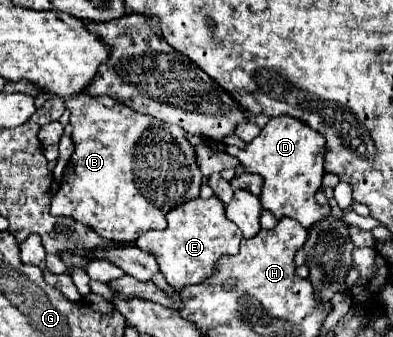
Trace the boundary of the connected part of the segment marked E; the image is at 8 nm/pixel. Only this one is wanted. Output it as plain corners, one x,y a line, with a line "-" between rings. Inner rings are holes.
215,196
209,200
193,198
191,202
183,202
183,206
167,214
167,222
169,226
165,230
151,230
139,236
135,246
157,258
165,280
177,290
209,278
215,270
215,262
223,254
237,254
243,240
239,228
225,216
225,206

